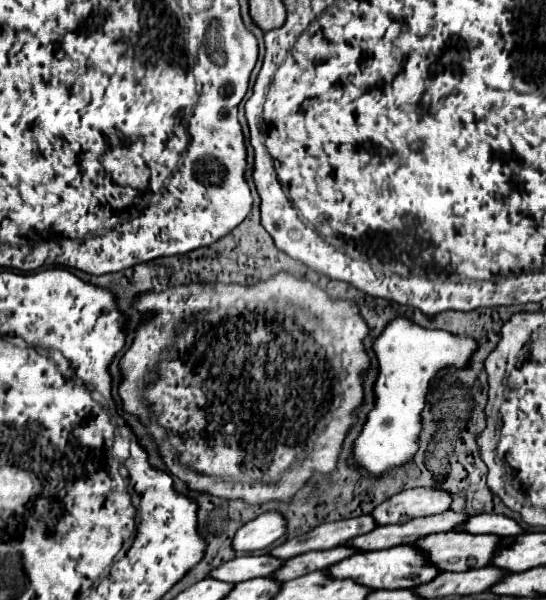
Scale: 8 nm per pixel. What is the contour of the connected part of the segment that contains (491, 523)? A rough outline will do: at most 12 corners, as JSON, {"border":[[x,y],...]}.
{"border":[[474,515],[462,527],[468,533],[516,537],[524,529],[504,515]]}

